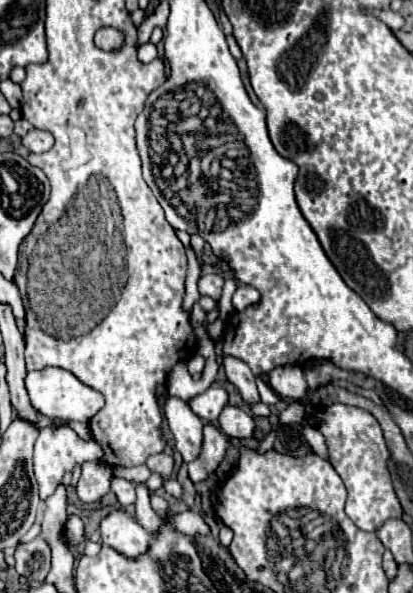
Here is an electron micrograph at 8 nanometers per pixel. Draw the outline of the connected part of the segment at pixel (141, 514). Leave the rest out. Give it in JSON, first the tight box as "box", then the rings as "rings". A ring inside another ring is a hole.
{"box":[134,483,162,531],"rings":[[[134,483],[136,485],[136,519],[140,521],[142,527],[146,527],[148,531],[156,531],[162,525],[162,517],[158,517],[152,507],[150,507],[150,499],[148,499],[148,489],[146,483]]]}

